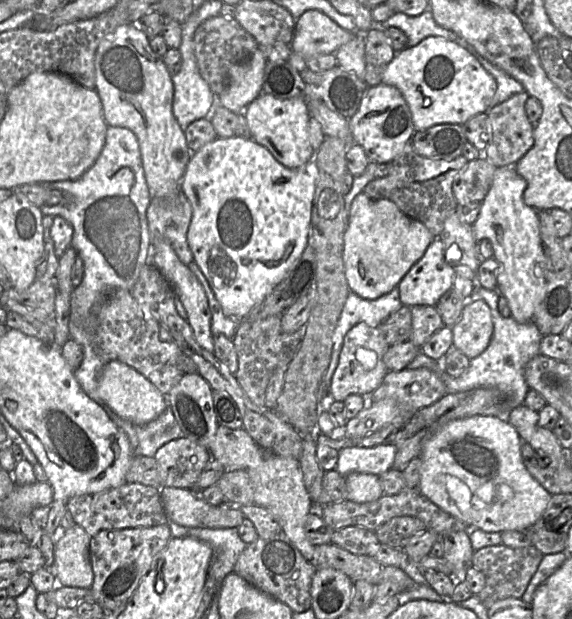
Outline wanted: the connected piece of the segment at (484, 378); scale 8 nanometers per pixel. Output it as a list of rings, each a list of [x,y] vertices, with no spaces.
[[[478,285],[471,295],[470,300],[483,300],[490,307],[494,330],[488,347],[480,355],[470,360],[469,368],[461,376],[450,376],[442,370],[439,362],[426,356],[423,352],[417,355],[407,366],[407,369],[427,368],[435,372],[444,382],[448,394],[466,392],[476,388],[498,388],[508,395],[512,395],[513,401],[522,403],[529,390],[525,379],[525,366],[540,354],[543,335],[534,321],[518,323],[511,316],[503,317],[498,310],[500,296],[497,291],[488,290]]]

